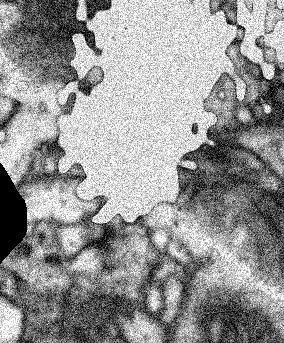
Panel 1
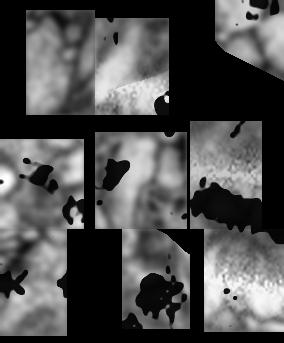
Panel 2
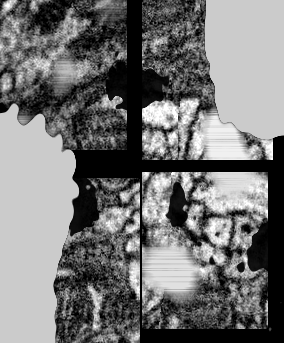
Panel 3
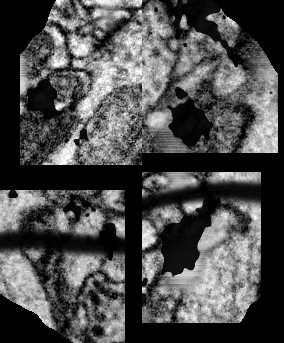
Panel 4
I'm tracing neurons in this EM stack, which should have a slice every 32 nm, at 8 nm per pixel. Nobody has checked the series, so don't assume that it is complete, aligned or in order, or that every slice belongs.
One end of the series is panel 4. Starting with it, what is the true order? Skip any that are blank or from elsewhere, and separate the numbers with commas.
4, 2, 1, 3

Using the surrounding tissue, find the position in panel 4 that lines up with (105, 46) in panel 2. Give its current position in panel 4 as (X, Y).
(243, 145)

